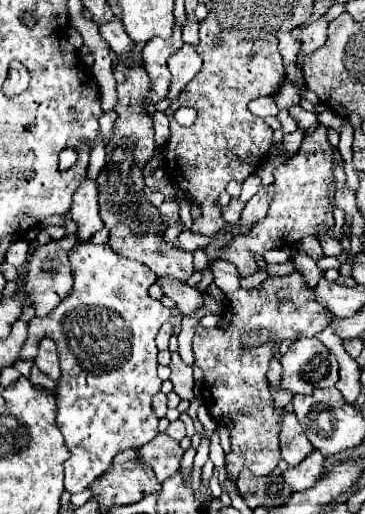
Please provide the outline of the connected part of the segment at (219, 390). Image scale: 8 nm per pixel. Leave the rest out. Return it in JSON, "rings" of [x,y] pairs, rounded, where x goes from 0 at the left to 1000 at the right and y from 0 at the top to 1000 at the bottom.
{"rings":[[[589,506],[578,514],[578,525],[589,533],[595,560],[622,576],[622,584],[616,584],[616,603],[611,603],[611,619],[605,619],[600,634],[589,642],[556,642],[551,634],[540,634],[534,658],[529,658],[534,708],[556,720],[556,778],[562,778],[573,805],[584,809],[584,817],[595,817],[600,829],[627,833],[627,840],[633,840],[633,875],[616,887],[622,926],[649,934],[649,926],[666,911],[688,914],[699,926],[732,926],[770,895],[764,821],[770,821],[770,809],[781,805],[781,798],[759,794],[748,786],[726,724],[737,716],[748,689],[764,685],[764,669],[775,658],[863,654],[901,630],[907,607],[896,607],[863,584],[863,564],[841,560],[841,553],[819,529],[803,529],[792,537],[732,541],[704,560],[671,564],[655,556],[660,541],[638,514],[627,514],[616,506]]]}

